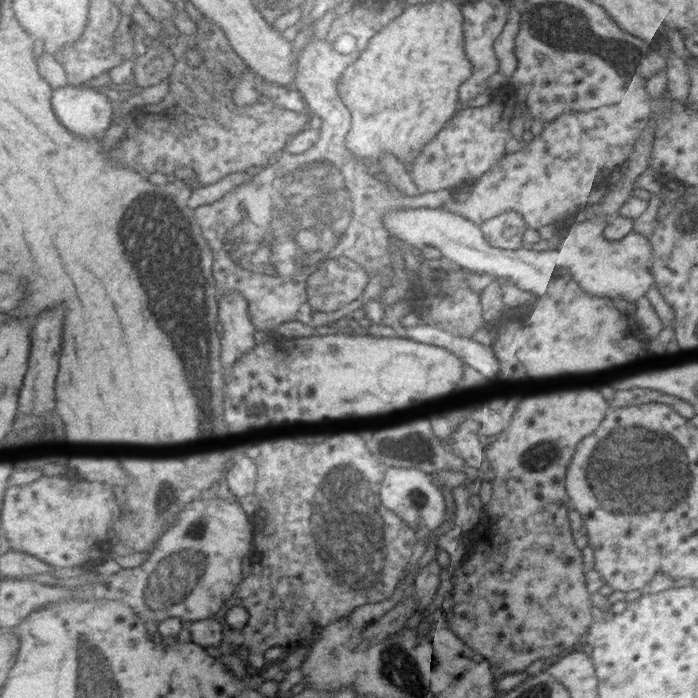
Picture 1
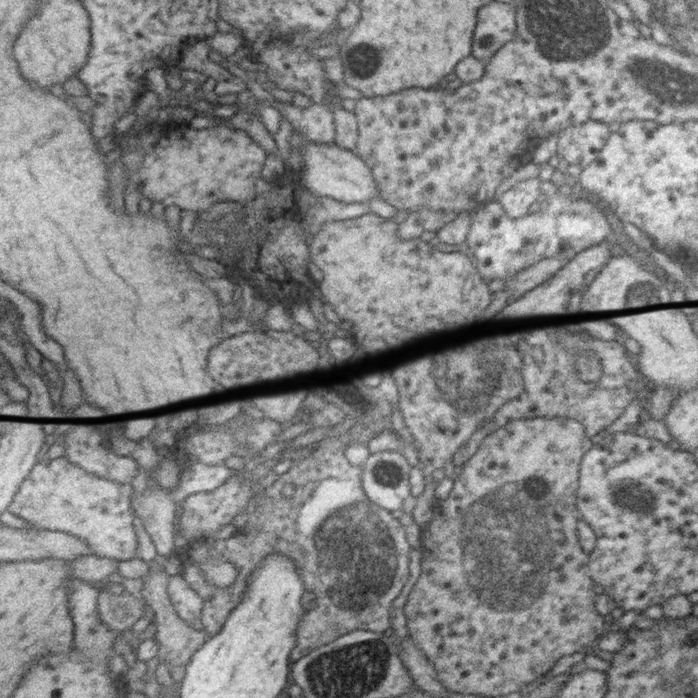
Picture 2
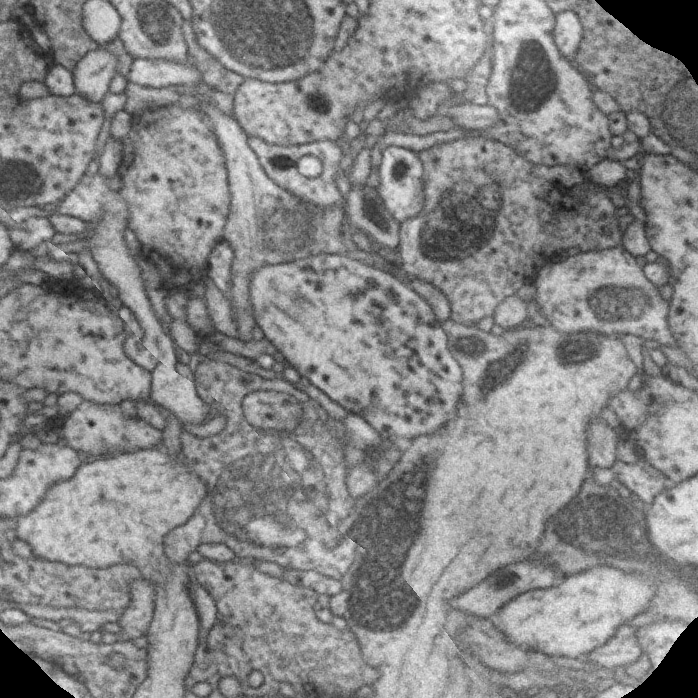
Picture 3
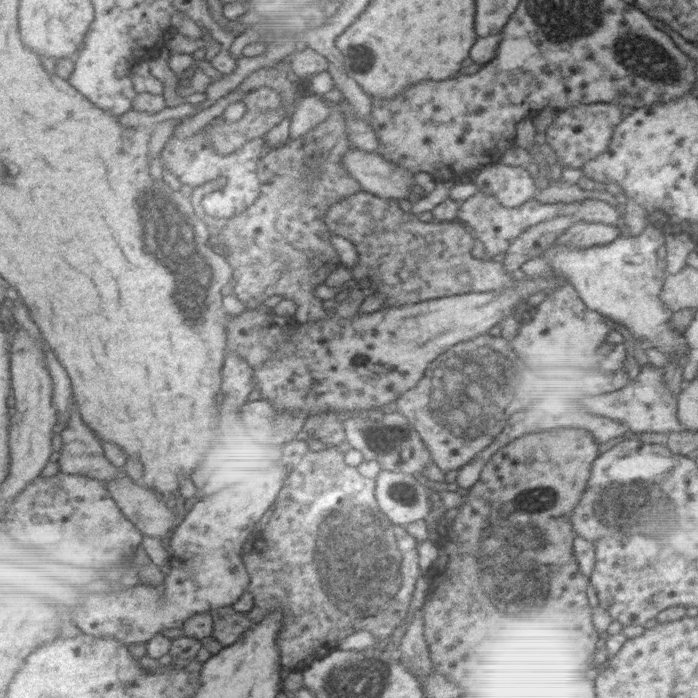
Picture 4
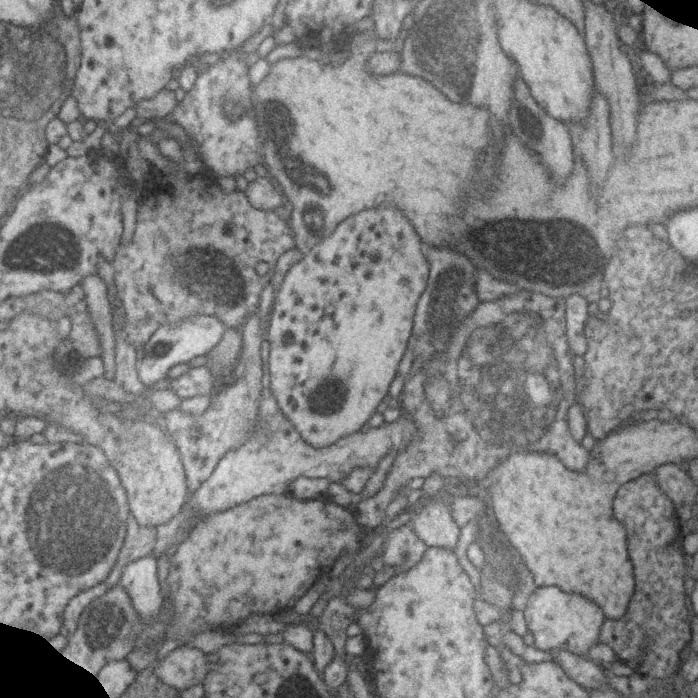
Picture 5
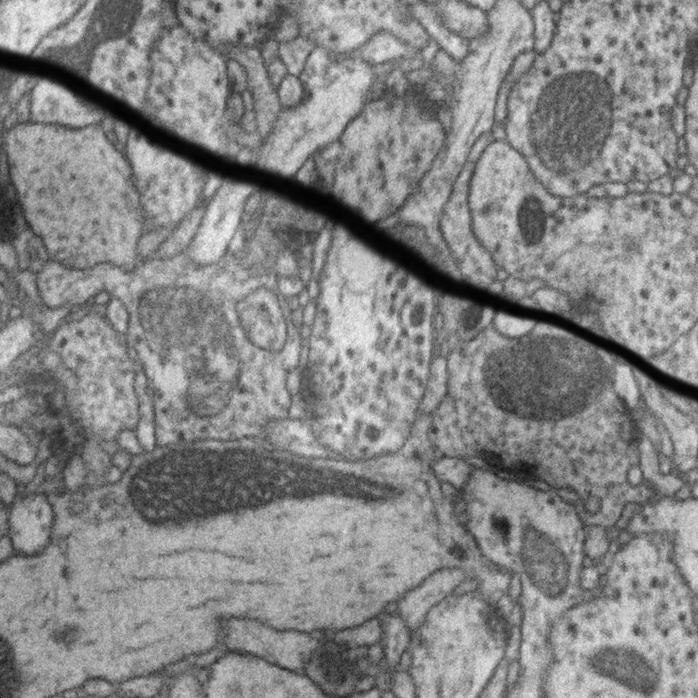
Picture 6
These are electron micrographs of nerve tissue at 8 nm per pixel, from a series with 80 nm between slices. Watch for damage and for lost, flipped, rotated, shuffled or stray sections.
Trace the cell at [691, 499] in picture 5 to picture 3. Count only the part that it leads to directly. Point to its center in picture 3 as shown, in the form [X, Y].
[134, 620]

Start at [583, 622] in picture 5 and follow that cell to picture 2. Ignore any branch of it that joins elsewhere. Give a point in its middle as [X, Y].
[496, 24]

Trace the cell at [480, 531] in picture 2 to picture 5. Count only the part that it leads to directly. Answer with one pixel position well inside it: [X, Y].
[20, 374]

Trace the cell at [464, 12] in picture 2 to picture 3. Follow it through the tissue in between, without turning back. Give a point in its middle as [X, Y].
[113, 510]

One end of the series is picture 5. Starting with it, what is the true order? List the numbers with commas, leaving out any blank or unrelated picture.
5, 3, 1, 6, 4, 2

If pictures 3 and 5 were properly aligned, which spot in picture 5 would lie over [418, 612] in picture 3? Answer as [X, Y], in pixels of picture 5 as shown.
[571, 214]

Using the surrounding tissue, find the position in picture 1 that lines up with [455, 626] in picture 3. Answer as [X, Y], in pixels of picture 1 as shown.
[57, 272]

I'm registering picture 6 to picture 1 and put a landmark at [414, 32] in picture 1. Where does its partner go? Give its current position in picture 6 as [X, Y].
[41, 181]

